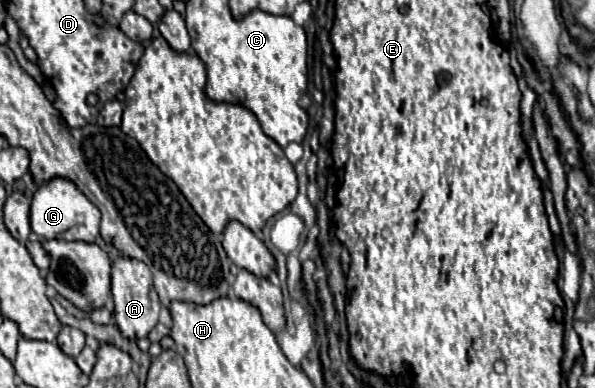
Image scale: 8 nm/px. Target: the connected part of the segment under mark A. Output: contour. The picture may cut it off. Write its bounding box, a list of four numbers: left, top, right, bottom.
[112,257,160,341]

